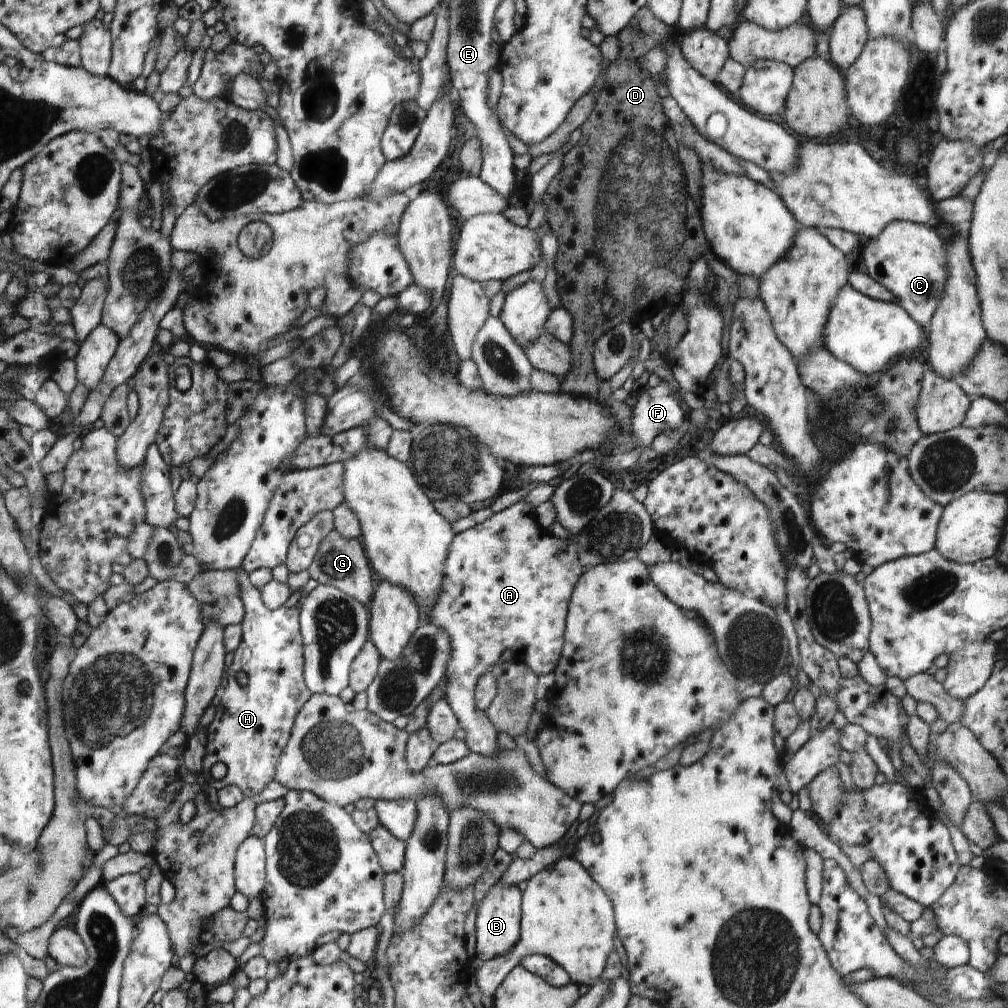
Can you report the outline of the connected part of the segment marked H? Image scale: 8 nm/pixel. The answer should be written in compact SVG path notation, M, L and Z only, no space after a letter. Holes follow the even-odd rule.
M234 569L237 574L237 592L244 605L244 616L239 622L241 637L239 647L234 650L232 664L228 667L226 690L223 689L217 700L216 712L213 720L207 726L207 742L203 769L199 777L212 788L219 791L226 785L238 786L245 798L254 799L260 803L259 794L272 782L276 776L277 764L285 746L289 742L294 721L297 714L304 708L306 701L313 696L305 683L304 675L304 646L300 630L300 610L295 607L287 608L282 605L280 609L271 611L261 598L261 591L250 583L248 573L244 570ZM222 762L226 765L227 775L216 780L210 775L210 768Z

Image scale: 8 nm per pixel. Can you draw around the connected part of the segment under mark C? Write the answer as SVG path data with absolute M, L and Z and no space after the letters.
M894 221L882 234L871 238L861 252L862 269L894 294L898 304L915 321L929 326L946 282L946 253L942 231L910 221Z

